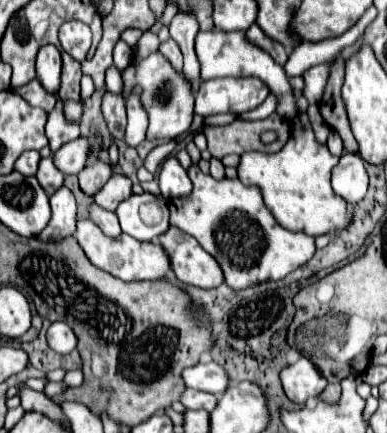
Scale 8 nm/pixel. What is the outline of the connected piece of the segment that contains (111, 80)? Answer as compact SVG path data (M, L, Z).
M111 66L111 68L105 72L105 88L107 88L109 92L115 92L115 94L119 94L121 88L123 88L121 72L117 72L115 66Z

